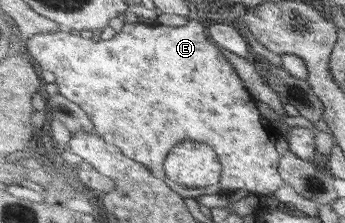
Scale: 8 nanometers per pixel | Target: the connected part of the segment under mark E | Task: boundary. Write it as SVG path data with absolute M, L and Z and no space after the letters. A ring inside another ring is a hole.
M191 17L187 24L183 26L173 27L159 25L157 23L142 24L138 22L125 23L119 33L115 34L111 39L92 41L91 38L83 38L78 33L70 31L64 28L59 33L39 33L39 35L33 35L31 39L28 39L26 43L23 44L23 50L26 51L27 55L31 57L33 63L38 67L39 71L47 70L52 72L56 78L56 83L58 84L58 93L67 97L67 99L79 104L93 120L95 124L95 133L106 138L106 142L111 145L119 147L120 150L129 158L142 163L147 166L152 171L153 175L158 176L159 179L167 182L169 186L173 187L173 190L179 192L179 195L183 197L191 197L197 199L201 195L207 195L208 193L226 195L227 189L229 191L235 191L237 195L240 194L255 194L256 196L271 195L281 189L281 185L284 183L284 179L280 174L280 163L281 163L281 153L277 151L277 139L278 131L271 124L271 120L267 117L261 115L261 111L257 109L257 103L254 97L249 93L249 90L245 87L245 80L239 77L239 73L233 69L233 65L227 61L227 59L221 53L221 49L209 42L209 39L205 37L207 34L207 29L201 24L201 20ZM185 139L195 139L195 141L203 141L203 143L209 143L211 147L215 147L215 151L218 153L223 171L221 171L221 178L218 184L218 188L208 189L208 188L197 188L191 189L179 183L173 181L166 174L164 163L167 161L167 155L169 151L175 147L175 143L179 141L185 141Z

